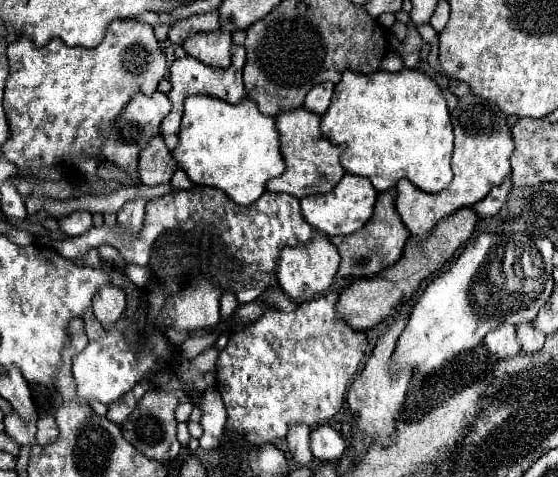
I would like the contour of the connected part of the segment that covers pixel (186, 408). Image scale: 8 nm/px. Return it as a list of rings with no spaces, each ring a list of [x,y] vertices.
[[[182,393],[182,405],[178,405],[178,409],[176,409],[176,421],[178,423],[186,423],[190,413],[192,413],[192,403],[190,403],[188,395]]]

